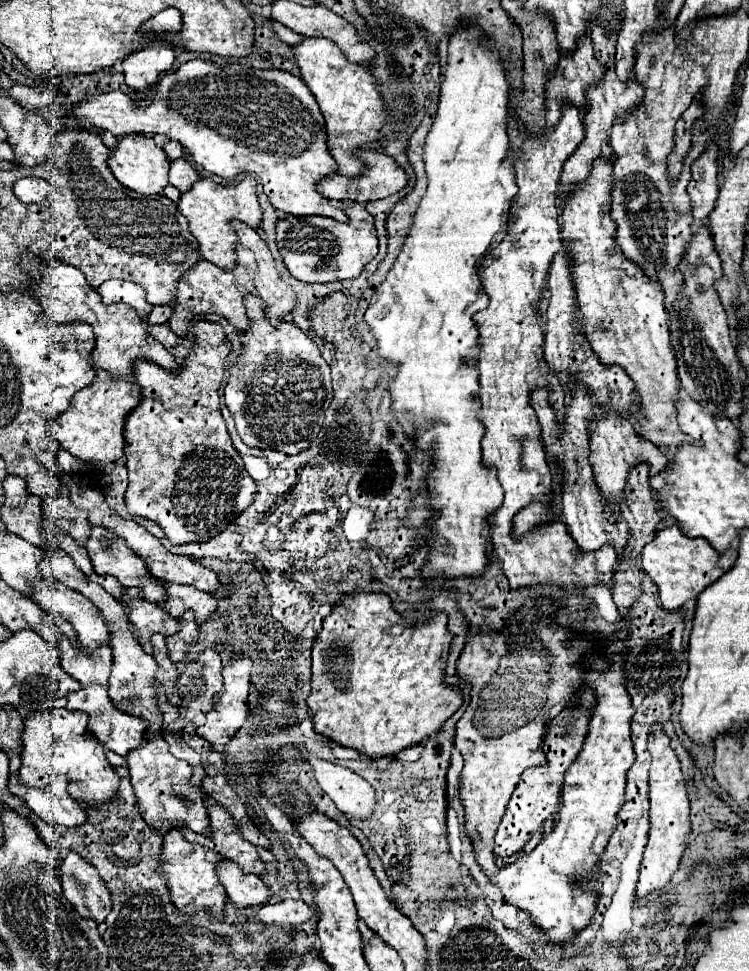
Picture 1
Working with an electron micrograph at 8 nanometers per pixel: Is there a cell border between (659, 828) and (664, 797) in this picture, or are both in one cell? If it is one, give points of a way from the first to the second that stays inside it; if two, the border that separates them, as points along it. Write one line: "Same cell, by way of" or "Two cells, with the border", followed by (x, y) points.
Same cell, by way of (667, 814)

